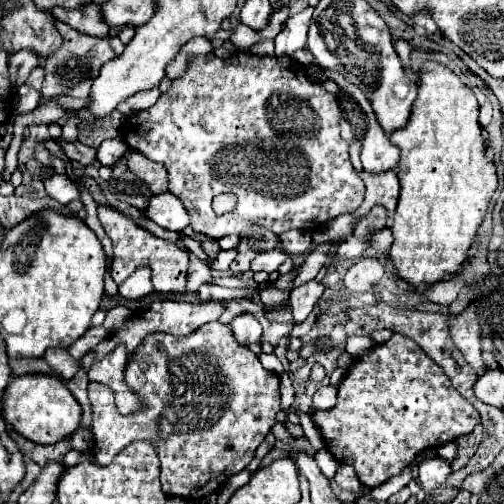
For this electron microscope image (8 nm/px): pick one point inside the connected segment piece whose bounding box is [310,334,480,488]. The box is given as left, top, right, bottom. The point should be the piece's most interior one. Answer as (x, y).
(394, 402)

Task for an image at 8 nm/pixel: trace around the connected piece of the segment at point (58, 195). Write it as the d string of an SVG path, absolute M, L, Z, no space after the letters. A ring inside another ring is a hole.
M52 174L50 178L44 180L44 186L46 186L46 192L54 200L58 200L60 204L68 204L68 202L80 198L80 192L78 192L76 184L70 182L70 178L64 176L64 174Z

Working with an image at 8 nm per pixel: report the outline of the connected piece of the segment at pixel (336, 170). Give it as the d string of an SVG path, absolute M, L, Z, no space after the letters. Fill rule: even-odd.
M214 54L210 56L192 56L188 60L188 68L184 72L184 76L180 78L174 78L172 80L172 86L158 98L158 102L146 110L138 110L134 114L130 114L124 122L124 142L144 154L146 158L154 160L154 162L162 162L168 170L168 192L174 194L178 200L182 200L184 208L188 210L190 214L190 226L196 234L202 234L202 236L208 236L208 238L214 238L214 240L220 240L222 236L226 234L242 234L246 230L246 226L250 224L258 224L258 226L264 226L268 230L272 230L274 234L282 234L282 232L288 232L288 230L302 230L302 232L312 232L314 226L320 226L340 214L350 214L354 212L362 198L364 198L364 182L362 178L354 172L352 168L352 162L350 162L350 156L348 156L348 142L342 140L340 136L340 106L338 106L338 98L330 92L324 90L322 84L314 84L308 80L308 76L304 74L304 66L298 64L294 58L288 58L288 56L256 56L256 54L248 54L248 66L238 66L238 64L232 64L228 60L222 60ZM222 192L232 192L238 202L236 202L236 208L232 212L226 212L222 216L218 216L214 210L212 210L212 198L216 194L222 194Z

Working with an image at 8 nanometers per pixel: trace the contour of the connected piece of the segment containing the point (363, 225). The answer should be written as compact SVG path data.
M374 206L372 212L366 214L366 216L356 224L356 228L354 228L354 236L362 240L362 238L370 236L372 232L382 230L382 228L386 226L386 222L388 222L388 212L384 210L384 206Z

